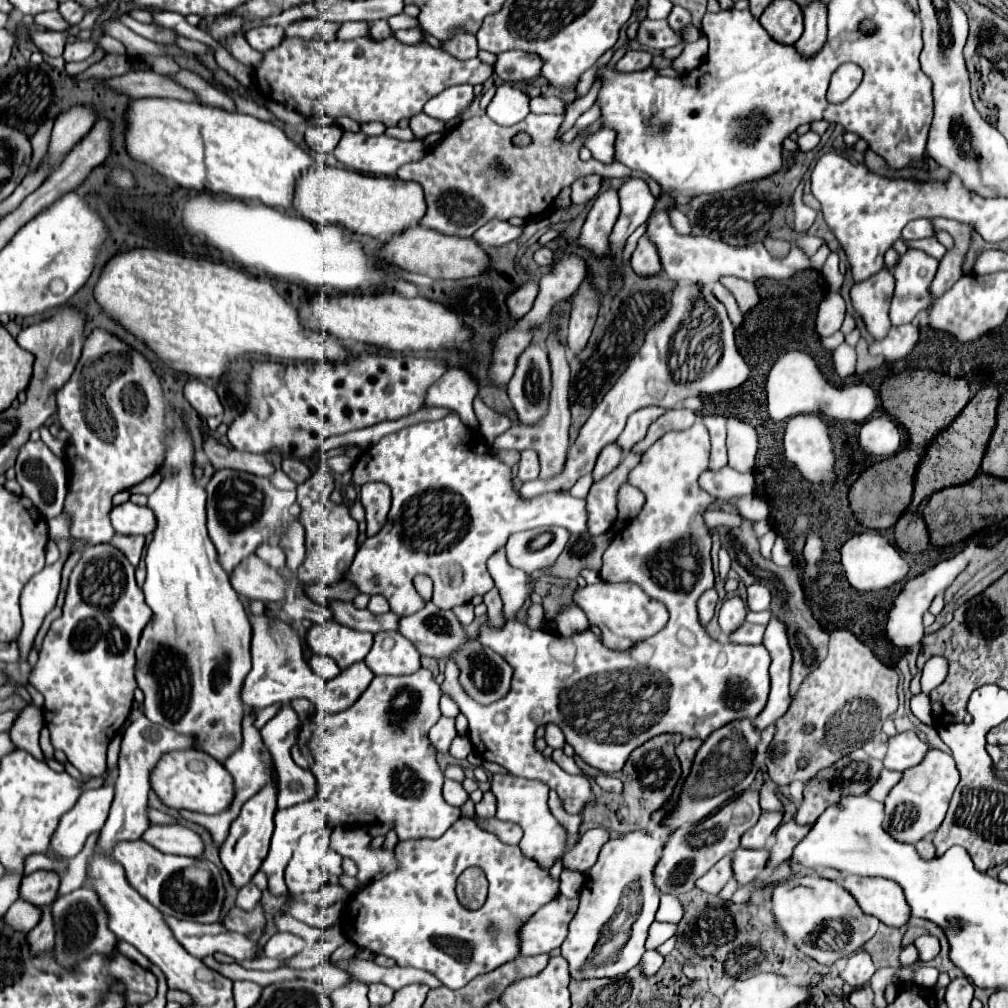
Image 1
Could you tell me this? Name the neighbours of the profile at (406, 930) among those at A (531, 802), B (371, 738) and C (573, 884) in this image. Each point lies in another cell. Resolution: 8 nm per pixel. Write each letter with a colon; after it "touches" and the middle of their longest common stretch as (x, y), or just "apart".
A: touches (531, 859)
B: touches (432, 837)
C: touches (558, 887)

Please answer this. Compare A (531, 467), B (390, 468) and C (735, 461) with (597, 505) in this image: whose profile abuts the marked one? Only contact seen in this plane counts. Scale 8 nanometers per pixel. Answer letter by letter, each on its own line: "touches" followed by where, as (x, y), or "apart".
A: apart
B: touches (587, 514)
C: apart

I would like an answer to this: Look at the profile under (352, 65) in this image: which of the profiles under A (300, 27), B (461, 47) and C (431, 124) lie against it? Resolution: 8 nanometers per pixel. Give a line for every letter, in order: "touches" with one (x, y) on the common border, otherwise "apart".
A: touches (312, 38)
B: touches (455, 57)
C: touches (414, 114)

